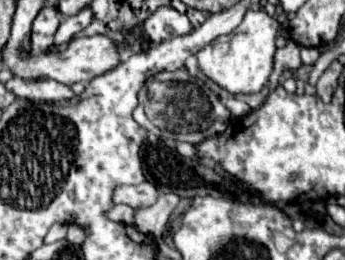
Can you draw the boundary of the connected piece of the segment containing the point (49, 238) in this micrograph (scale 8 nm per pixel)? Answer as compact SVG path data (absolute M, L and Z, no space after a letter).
M54 224L50 228L50 232L46 234L44 242L52 244L52 242L58 242L58 240L64 240L64 238L66 238L66 224Z

